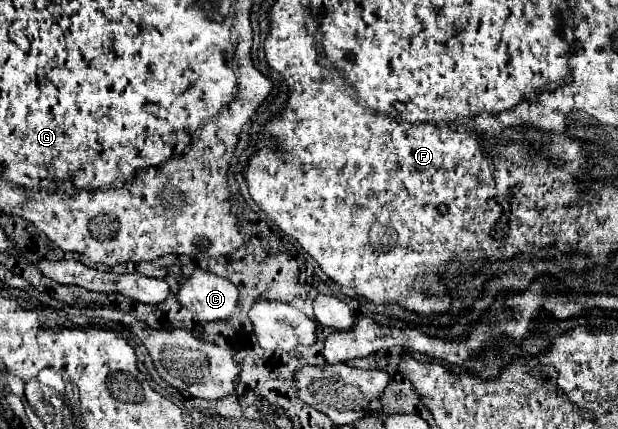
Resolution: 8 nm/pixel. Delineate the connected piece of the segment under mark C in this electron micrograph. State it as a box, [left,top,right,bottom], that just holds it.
[178,270,238,322]

